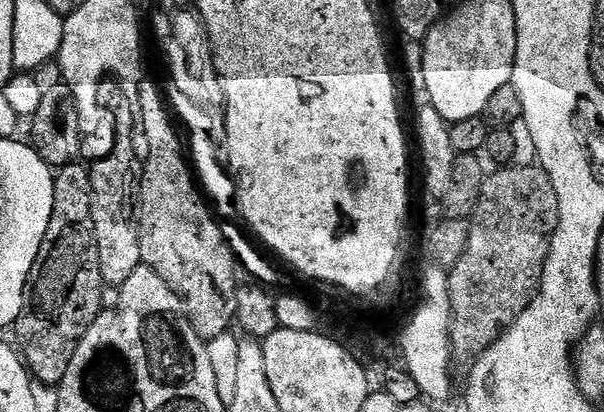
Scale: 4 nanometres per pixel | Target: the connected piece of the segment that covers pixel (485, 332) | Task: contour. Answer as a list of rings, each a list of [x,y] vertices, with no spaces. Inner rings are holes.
[[[538,164],[510,166],[509,174],[495,173],[484,180],[481,187],[481,199],[475,208],[475,214],[469,218],[469,247],[465,247],[465,255],[449,271],[449,299],[451,300],[451,347],[456,354],[484,353],[500,335],[533,303],[537,291],[541,287],[541,279],[545,271],[545,263],[549,259],[549,247],[559,222],[559,206],[551,203],[539,205],[535,201],[527,201],[527,193],[531,197],[550,198],[554,194],[553,179]]]

